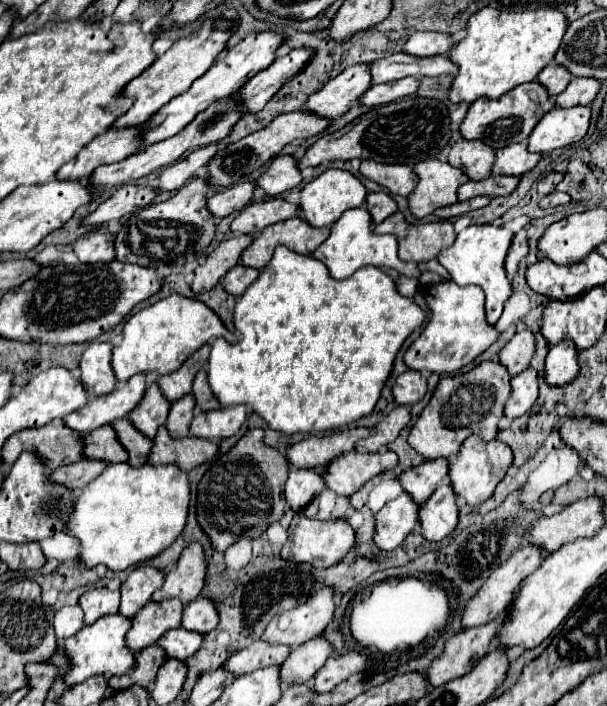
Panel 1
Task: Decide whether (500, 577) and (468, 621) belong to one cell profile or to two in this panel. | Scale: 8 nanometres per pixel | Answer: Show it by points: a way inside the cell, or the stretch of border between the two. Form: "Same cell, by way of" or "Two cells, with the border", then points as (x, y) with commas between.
Same cell, by way of (484, 598)

